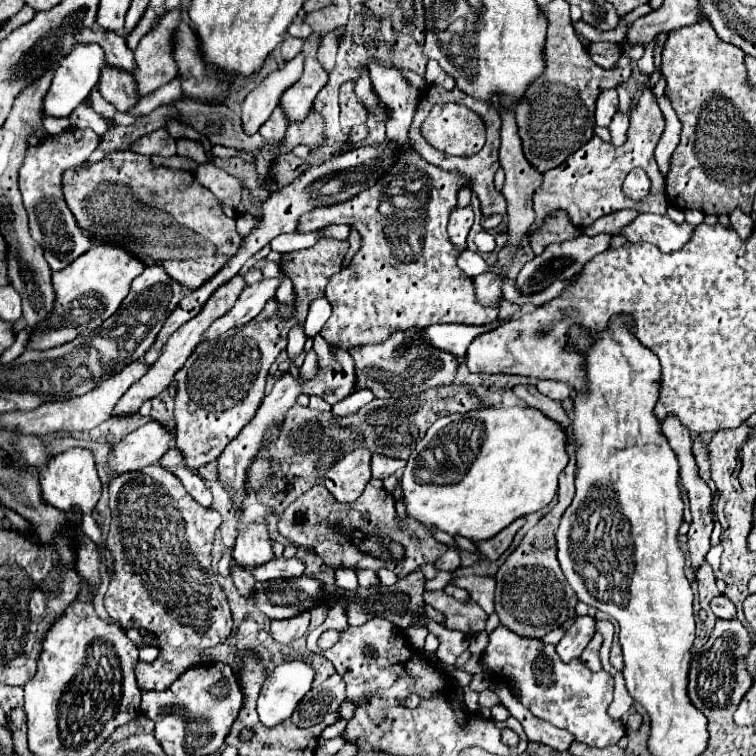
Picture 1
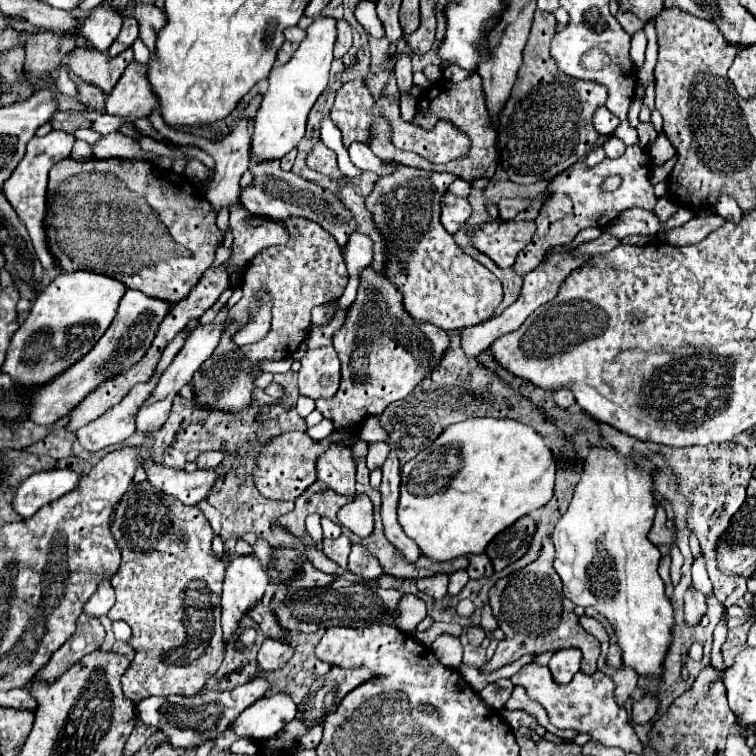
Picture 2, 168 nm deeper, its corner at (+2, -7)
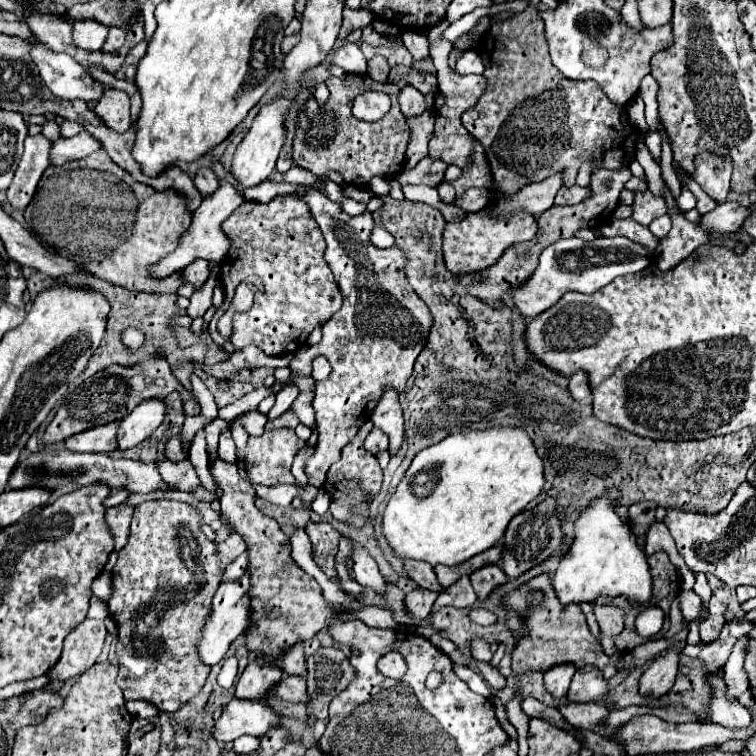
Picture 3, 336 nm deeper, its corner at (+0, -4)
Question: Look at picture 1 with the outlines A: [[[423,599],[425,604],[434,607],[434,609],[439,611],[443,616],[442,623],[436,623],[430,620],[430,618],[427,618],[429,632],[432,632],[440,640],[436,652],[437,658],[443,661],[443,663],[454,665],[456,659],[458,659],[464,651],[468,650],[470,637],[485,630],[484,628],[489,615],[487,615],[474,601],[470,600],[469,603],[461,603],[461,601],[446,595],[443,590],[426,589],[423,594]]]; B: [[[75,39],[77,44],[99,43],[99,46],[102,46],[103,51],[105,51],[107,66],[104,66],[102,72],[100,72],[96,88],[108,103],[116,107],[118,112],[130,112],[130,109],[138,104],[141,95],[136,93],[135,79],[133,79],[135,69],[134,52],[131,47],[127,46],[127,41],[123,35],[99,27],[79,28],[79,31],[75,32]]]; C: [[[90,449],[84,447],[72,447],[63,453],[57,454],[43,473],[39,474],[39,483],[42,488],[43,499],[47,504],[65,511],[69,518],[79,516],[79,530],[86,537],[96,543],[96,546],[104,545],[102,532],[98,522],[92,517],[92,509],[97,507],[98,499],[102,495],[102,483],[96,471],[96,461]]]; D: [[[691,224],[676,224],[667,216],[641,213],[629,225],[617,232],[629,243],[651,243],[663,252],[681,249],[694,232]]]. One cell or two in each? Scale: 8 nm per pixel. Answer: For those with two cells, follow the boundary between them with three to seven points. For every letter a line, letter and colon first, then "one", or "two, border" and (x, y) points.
A: two, border (440, 624), (447, 629), (458, 630), (470, 636)
B: two, border (107, 66), (120, 67), (132, 75)
C: one
D: one

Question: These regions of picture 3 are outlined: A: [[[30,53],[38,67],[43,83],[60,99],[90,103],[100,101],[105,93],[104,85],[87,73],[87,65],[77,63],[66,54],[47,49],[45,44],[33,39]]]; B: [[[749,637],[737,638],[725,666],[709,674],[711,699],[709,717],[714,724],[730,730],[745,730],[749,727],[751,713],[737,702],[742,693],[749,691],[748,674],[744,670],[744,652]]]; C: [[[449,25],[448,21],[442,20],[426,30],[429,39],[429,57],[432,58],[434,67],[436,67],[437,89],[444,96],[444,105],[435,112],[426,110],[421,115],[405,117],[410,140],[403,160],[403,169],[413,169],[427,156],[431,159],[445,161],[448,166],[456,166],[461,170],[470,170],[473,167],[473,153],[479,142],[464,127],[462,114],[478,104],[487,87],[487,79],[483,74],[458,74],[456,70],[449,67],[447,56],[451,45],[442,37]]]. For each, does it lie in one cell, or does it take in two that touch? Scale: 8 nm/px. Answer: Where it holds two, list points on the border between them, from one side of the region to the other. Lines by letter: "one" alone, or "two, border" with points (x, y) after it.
A: one
B: two, border (723, 668), (722, 678), (726, 683), (726, 697), (731, 701), (736, 701)
C: two, border (433, 112), (434, 129), (428, 141), (429, 155)

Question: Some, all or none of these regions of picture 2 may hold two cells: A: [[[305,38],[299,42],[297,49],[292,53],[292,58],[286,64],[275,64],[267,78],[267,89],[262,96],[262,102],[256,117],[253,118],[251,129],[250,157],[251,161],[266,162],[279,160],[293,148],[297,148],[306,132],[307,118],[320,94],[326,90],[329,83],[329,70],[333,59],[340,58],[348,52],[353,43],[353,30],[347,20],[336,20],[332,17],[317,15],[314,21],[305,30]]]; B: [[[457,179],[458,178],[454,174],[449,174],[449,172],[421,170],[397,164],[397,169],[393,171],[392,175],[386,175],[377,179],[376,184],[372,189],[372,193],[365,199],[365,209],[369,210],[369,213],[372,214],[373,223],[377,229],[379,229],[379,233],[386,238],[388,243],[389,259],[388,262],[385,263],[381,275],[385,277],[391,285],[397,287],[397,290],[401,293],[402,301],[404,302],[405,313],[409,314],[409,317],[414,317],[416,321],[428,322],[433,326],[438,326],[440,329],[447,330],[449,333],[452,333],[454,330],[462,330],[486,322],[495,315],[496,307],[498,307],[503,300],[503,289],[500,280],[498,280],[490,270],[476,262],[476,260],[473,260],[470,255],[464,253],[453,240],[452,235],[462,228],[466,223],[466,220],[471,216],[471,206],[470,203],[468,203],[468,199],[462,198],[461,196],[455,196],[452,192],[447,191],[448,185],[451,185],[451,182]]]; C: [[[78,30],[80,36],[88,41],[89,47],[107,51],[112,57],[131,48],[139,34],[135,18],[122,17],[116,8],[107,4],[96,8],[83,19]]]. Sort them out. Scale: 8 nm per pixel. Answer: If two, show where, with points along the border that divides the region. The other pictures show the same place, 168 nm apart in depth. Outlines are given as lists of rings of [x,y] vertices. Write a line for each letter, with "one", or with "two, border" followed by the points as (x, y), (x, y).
A: two, border (337, 21), (336, 36), (332, 49), (334, 58)
B: two, border (446, 190), (439, 200), (439, 221), (451, 235)
C: two, border (124, 17), (117, 36), (111, 42), (107, 51)

